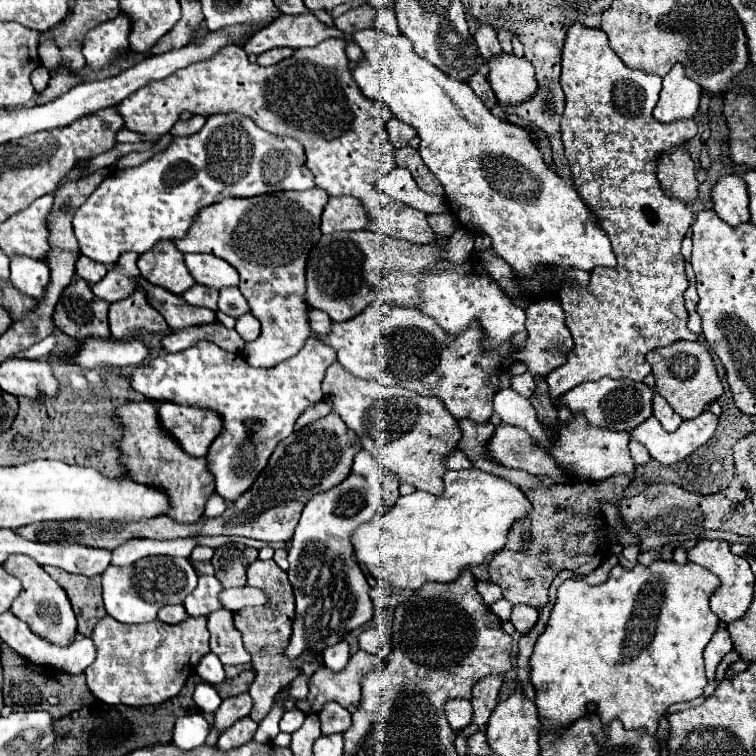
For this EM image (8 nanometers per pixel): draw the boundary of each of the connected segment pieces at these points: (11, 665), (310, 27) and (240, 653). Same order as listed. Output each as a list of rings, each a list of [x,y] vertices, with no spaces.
[[[1,645],[1,663],[5,673],[5,685],[3,685],[3,699],[5,705],[13,711],[47,711],[53,715],[53,721],[69,715],[71,711],[77,711],[81,707],[89,707],[95,703],[93,693],[89,693],[89,687],[85,683],[85,675],[73,677],[69,673],[57,671],[55,667],[35,665],[27,659],[21,659],[11,647]]]
[[[313,13],[301,15],[285,15],[285,19],[273,21],[269,27],[263,27],[255,35],[251,35],[243,49],[247,55],[261,55],[273,47],[313,47],[329,37],[339,37],[341,31],[321,23]]]
[[[219,609],[209,617],[207,629],[211,633],[211,651],[221,659],[223,665],[243,665],[251,661],[251,655],[245,651],[241,633],[233,625],[233,613]]]

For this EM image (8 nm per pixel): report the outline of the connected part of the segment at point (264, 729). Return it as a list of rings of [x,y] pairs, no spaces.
[[[275,699],[269,715],[259,723],[259,729],[257,729],[255,737],[253,737],[253,741],[271,743],[277,737],[277,733],[279,733],[279,719],[281,717],[283,717],[283,711],[277,711],[277,699]]]

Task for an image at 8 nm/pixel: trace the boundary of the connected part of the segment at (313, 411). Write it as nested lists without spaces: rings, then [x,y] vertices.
[[[321,401],[321,403],[313,405],[309,411],[305,411],[305,415],[301,415],[301,419],[297,419],[297,423],[295,423],[295,431],[299,431],[299,429],[307,427],[309,423],[313,423],[313,421],[317,421],[317,419],[321,419],[321,417],[329,415],[329,413],[331,413],[331,407],[329,407],[329,403]]]

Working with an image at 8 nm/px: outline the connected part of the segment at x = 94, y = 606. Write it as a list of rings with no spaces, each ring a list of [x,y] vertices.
[[[43,567],[67,593],[73,611],[77,615],[77,631],[85,637],[91,635],[95,623],[105,617],[103,597],[101,597],[101,577],[85,577],[85,575],[73,575],[65,573],[59,567]]]

